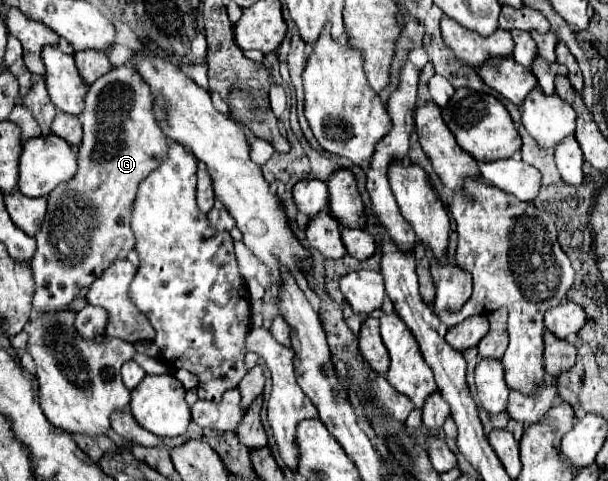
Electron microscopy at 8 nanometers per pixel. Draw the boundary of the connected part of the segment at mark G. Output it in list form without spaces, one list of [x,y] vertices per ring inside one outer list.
[[[133,63],[113,67],[109,73],[99,77],[89,85],[85,99],[85,111],[81,115],[83,123],[83,143],[77,151],[77,171],[75,177],[59,187],[55,187],[47,197],[45,221],[35,235],[35,257],[31,259],[31,269],[35,275],[35,297],[33,309],[65,309],[79,295],[81,287],[89,287],[113,261],[125,259],[135,247],[135,235],[131,231],[129,219],[133,213],[133,203],[137,197],[139,183],[159,167],[167,157],[167,137],[155,119],[153,97],[149,85],[137,73]]]

